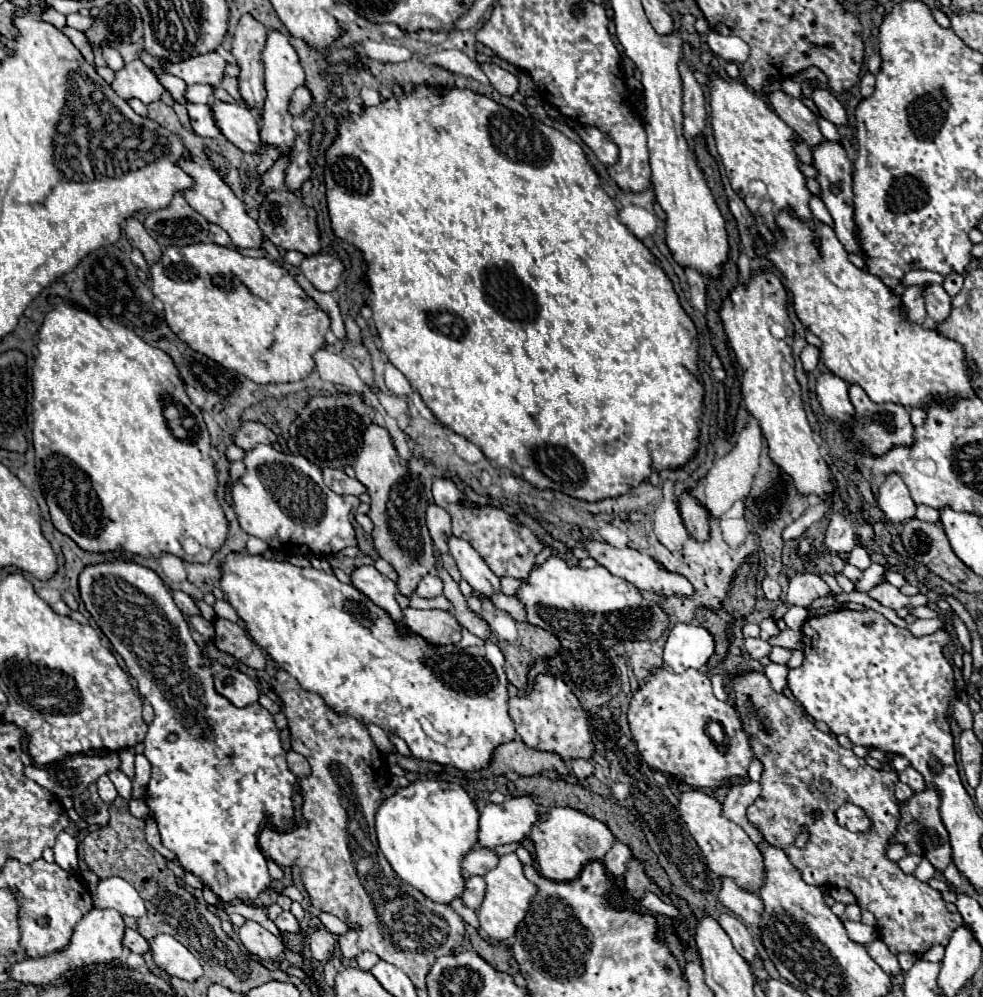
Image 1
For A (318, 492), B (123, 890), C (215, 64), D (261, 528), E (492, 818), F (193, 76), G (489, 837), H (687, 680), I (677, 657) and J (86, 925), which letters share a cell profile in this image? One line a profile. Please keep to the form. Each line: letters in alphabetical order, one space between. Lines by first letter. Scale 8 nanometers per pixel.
A D
B
C F
E G
H
I
J

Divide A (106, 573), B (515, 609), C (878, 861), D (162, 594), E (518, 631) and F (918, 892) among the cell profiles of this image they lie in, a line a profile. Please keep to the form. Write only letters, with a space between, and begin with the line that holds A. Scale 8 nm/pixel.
A D
B
C F
E

